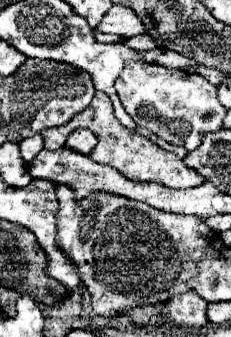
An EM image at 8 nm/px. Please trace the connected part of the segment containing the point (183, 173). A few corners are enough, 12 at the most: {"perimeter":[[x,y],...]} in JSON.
{"perimeter":[[100,91],[62,127],[44,129],[60,149],[78,127],[98,139],[90,159],[132,181],[188,189],[204,177],[130,131]]}

